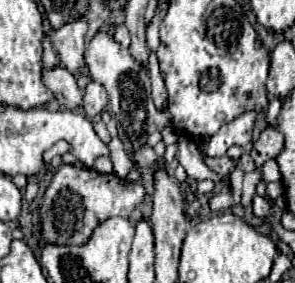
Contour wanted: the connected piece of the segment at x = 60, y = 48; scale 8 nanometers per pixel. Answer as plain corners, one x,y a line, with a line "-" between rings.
82,17
82,21
64,25
62,29
56,29
52,33
52,45
58,51
58,59
72,75
78,75
80,69
84,67
86,29
88,29
88,21
86,17

